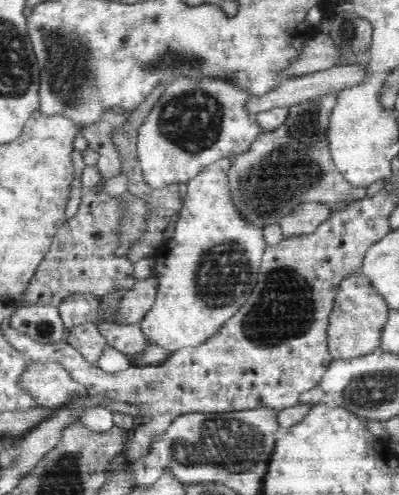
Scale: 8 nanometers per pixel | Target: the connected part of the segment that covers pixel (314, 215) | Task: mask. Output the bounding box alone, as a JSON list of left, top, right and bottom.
[280,202,331,236]

